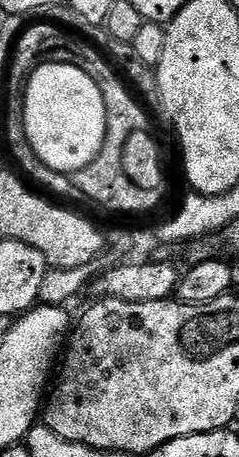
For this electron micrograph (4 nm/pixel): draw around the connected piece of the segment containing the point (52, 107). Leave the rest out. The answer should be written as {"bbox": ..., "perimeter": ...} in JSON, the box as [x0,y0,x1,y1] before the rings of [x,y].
{"bbox":[23,63,107,173],"perimeter":[[[42,63],[32,73],[23,96],[23,120],[33,153],[37,153],[37,157],[49,165],[49,169],[64,173],[80,171],[92,163],[99,156],[107,136],[107,106],[101,97],[101,89],[82,66],[73,63]]]}

